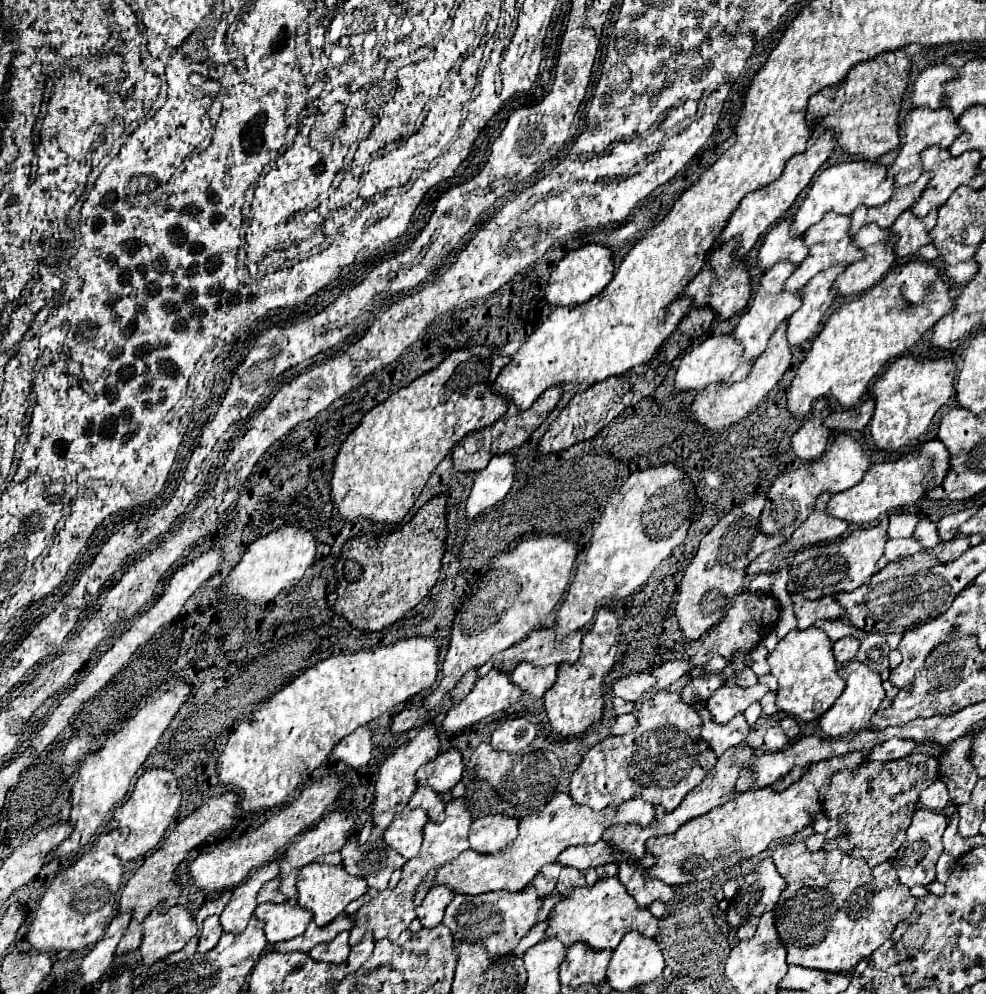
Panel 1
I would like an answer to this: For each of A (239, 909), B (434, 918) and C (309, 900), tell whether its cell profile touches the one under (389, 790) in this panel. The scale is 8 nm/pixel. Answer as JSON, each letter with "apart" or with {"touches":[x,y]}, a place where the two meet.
{"A":"apart","B":"apart","C":"apart"}

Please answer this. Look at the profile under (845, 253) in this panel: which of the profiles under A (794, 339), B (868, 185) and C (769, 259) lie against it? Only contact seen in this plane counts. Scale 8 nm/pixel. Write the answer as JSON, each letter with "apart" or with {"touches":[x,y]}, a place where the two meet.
{"A":{"touches":[819,273]},"B":{"touches":[822,218]},"C":{"touches":[807,250]}}

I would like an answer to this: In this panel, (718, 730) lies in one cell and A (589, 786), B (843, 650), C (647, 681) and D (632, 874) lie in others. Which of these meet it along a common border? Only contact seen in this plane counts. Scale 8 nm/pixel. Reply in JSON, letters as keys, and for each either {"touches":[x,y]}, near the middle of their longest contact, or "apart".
{"A":{"touches":[701,735]},"B":"apart","C":"apart","D":"apart"}

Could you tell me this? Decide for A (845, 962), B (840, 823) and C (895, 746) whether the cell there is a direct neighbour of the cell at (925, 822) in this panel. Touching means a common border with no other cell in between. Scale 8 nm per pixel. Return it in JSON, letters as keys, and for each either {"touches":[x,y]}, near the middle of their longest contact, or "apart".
{"A":{"touches":[898,876]},"B":{"touches":[905,834]},"C":"apart"}

